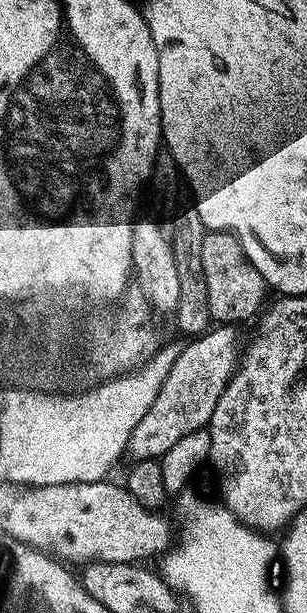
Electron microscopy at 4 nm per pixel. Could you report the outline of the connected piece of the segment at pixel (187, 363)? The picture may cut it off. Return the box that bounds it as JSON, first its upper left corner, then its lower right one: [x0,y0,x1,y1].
[125,326,239,461]

